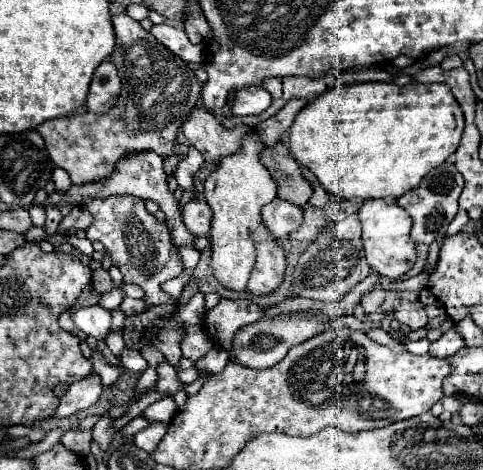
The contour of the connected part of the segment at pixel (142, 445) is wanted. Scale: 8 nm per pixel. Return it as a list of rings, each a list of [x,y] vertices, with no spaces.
[[[153,423],[153,425],[149,425],[147,429],[143,429],[143,431],[139,431],[135,437],[133,437],[133,441],[135,441],[135,445],[139,447],[139,449],[143,449],[143,451],[147,451],[147,453],[153,453],[155,449],[157,449],[157,445],[159,445],[159,441],[163,439],[163,435],[167,433],[167,423]]]

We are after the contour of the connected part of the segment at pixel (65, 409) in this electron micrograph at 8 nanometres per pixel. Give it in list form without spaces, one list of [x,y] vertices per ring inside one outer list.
[[[91,373],[71,383],[69,391],[59,399],[59,407],[55,409],[53,419],[65,419],[77,411],[91,407],[101,397],[101,391],[103,391],[103,383],[97,373]]]

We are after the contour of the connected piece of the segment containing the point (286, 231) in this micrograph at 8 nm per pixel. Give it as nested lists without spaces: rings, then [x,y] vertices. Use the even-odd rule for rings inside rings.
[[[275,197],[273,203],[263,207],[261,217],[263,217],[263,225],[269,231],[269,235],[275,241],[281,241],[285,235],[291,235],[293,231],[297,231],[297,227],[303,221],[303,211],[297,205],[281,197]]]

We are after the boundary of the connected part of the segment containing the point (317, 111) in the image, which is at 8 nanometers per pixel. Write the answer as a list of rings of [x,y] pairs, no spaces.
[[[393,82],[355,83],[355,85],[349,85],[349,87],[335,87],[335,89],[319,95],[307,107],[303,107],[301,113],[297,115],[297,119],[293,121],[291,129],[289,129],[289,143],[291,143],[291,155],[297,159],[297,163],[309,167],[315,173],[315,177],[319,179],[319,183],[325,187],[327,193],[331,193],[339,199],[345,199],[345,201],[357,201],[357,199],[399,199],[401,195],[413,191],[415,187],[419,187],[421,179],[433,167],[439,167],[449,155],[453,155],[453,151],[457,151],[457,147],[461,143],[461,135],[463,135],[463,109],[461,109],[461,105],[457,103],[457,99],[453,97],[451,89],[445,83],[408,85],[405,87],[397,86]]]

